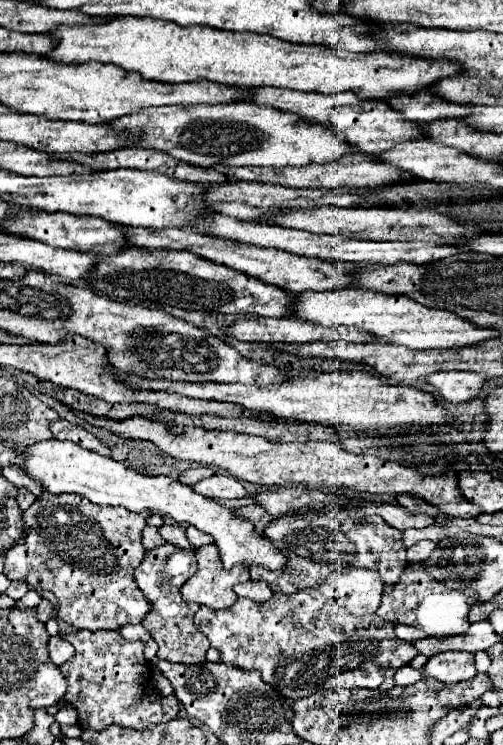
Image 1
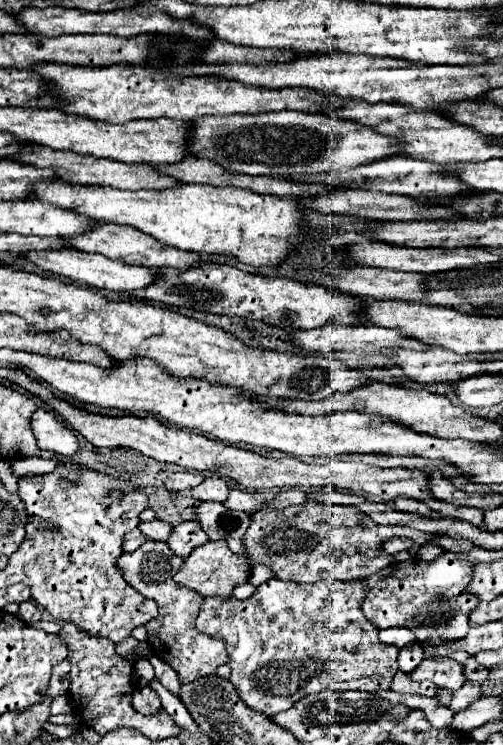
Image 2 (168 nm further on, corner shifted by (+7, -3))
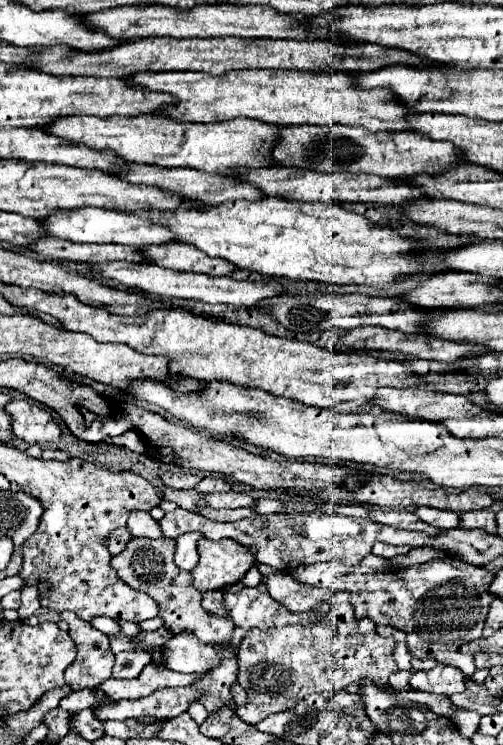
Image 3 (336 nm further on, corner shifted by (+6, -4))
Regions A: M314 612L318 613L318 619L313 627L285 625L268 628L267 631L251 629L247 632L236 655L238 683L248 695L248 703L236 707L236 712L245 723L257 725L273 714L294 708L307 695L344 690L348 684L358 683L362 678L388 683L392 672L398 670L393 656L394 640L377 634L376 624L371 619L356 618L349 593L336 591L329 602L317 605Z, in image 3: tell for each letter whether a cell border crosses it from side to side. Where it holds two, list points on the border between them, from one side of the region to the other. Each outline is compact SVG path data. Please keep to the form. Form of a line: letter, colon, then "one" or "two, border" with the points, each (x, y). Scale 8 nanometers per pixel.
A: one

